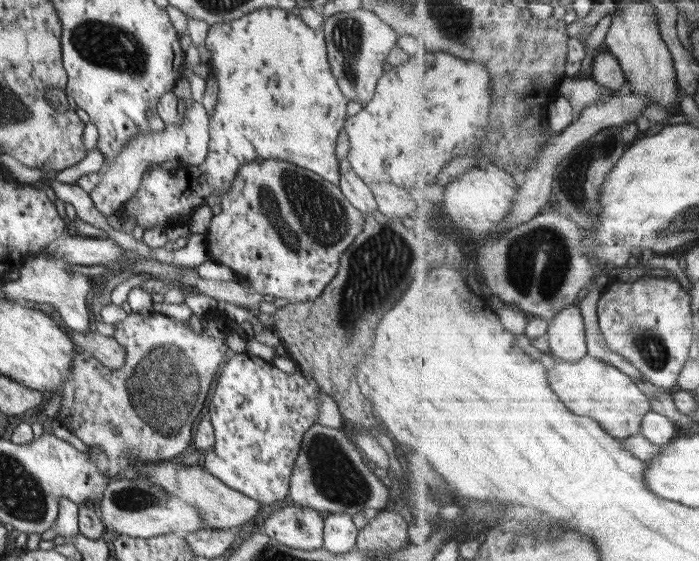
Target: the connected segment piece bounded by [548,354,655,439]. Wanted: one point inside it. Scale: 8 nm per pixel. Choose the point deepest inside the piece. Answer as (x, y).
(592, 387)

